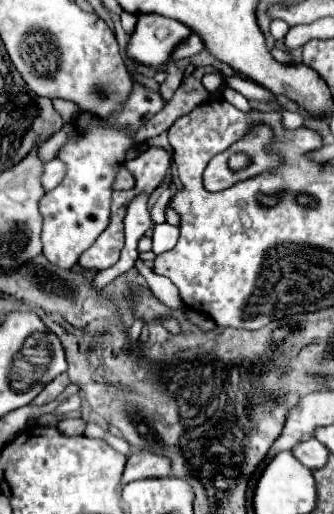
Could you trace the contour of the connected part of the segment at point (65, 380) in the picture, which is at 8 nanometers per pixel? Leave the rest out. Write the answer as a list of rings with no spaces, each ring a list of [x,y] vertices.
[[[59,374],[59,378],[51,380],[51,384],[47,384],[47,388],[31,402],[33,406],[43,406],[43,404],[49,404],[53,400],[57,400],[57,396],[67,388],[69,384],[69,376],[67,374]]]

